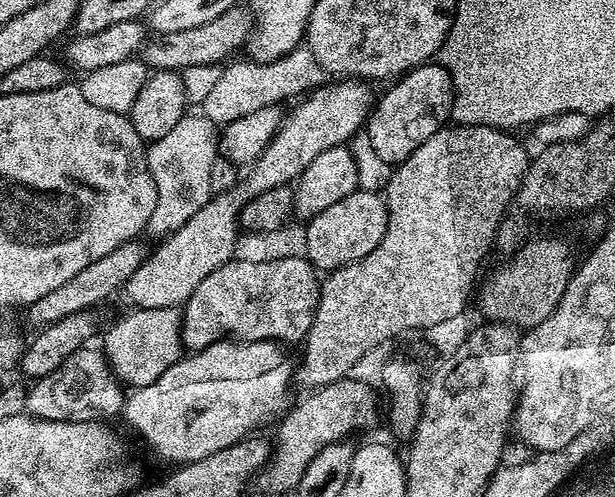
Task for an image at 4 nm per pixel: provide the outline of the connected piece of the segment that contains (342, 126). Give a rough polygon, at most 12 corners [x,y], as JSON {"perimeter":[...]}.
{"perimeter":[[361,79],[306,92],[250,173],[127,279],[139,309],[184,306],[234,260],[239,214],[366,124]]}

